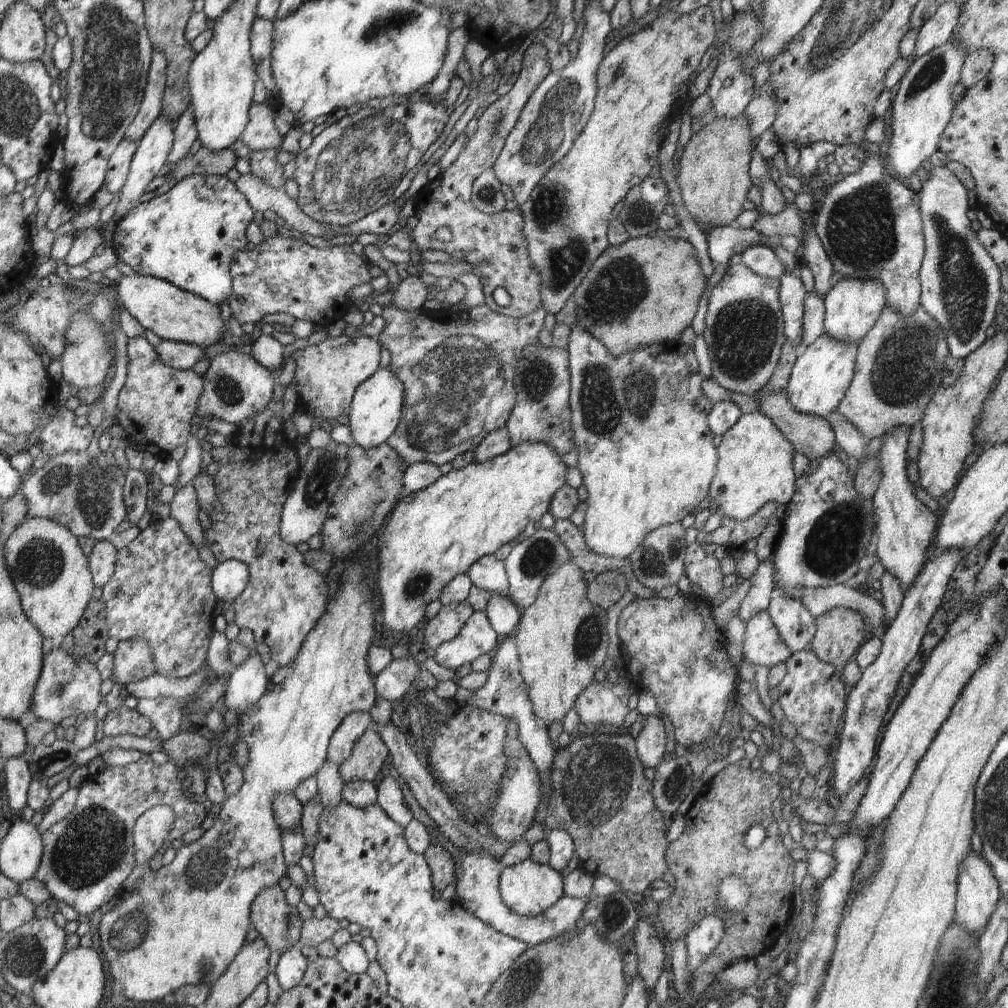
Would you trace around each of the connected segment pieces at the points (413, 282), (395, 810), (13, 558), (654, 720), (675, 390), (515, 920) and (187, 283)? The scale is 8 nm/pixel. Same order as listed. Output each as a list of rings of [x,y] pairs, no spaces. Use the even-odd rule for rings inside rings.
[[[410,270],[392,292],[395,308],[413,311],[423,307],[427,300],[428,287],[424,286],[416,270]]]
[[[393,773],[384,777],[377,787],[377,793],[376,803],[400,826],[405,827],[414,819],[412,812],[404,802],[404,796],[402,795],[400,785],[398,785],[398,777],[396,774]]]
[[[28,516],[3,539],[5,563],[21,607],[43,638],[62,638],[72,632],[92,600],[94,581],[78,537],[55,520]]]
[[[649,715],[642,721],[644,727],[635,738],[637,753],[645,767],[656,768],[668,756],[664,723],[660,715]]]
[[[574,323],[570,328],[567,351],[569,352],[569,371],[571,374],[571,391],[569,394],[571,427],[575,443],[577,444],[576,451],[579,458],[577,468],[580,469],[583,484],[586,486],[588,493],[586,501],[588,508],[581,530],[588,548],[591,548],[596,554],[605,556],[608,559],[614,556],[626,558],[636,550],[637,546],[642,544],[647,534],[662,525],[680,523],[709,494],[709,488],[716,474],[718,462],[717,448],[714,447],[712,442],[715,434],[710,430],[707,423],[709,412],[714,404],[702,390],[702,383],[706,378],[700,374],[693,347],[684,344],[680,339],[638,347],[633,351],[628,351],[615,357],[607,351],[607,348],[595,336],[583,329],[580,323]]]
[[[478,849],[469,853],[466,850],[461,850],[459,857],[459,859],[454,858],[455,878],[457,879],[454,901],[460,903],[482,922],[505,935],[525,942],[530,947],[554,938],[563,932],[579,929],[578,919],[582,916],[582,911],[588,900],[564,896],[538,916],[517,915],[504,904],[499,891],[499,876],[503,868],[500,860],[490,856],[486,849]]]
[[[190,175],[179,180],[168,192],[140,203],[121,218],[111,238],[111,249],[135,273],[167,280],[218,307],[232,294],[230,263],[234,253],[244,250],[249,242],[246,227],[253,220],[252,211],[246,197],[227,176]]]

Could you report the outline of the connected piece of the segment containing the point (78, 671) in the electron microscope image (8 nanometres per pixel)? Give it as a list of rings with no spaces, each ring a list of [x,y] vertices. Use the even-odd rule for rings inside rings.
[[[55,647],[43,654],[40,676],[35,684],[29,710],[39,720],[53,725],[60,724],[68,716],[92,715],[102,702],[100,694],[101,674],[97,666],[86,657],[73,659],[62,647]]]

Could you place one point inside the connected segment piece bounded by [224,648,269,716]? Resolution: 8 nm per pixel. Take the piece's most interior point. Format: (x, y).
(247, 682)

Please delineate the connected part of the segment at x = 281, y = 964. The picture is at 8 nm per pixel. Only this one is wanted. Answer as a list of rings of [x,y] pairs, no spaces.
[[[294,946],[281,954],[274,974],[276,974],[276,978],[278,978],[284,991],[300,984],[308,963],[306,957],[300,951],[300,946]]]

